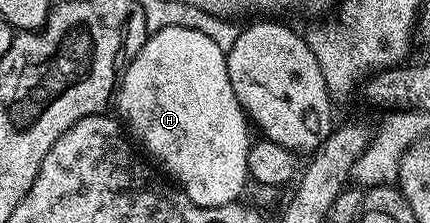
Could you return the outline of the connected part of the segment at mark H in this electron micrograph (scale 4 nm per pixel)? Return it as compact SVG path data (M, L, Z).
M186 27L159 29L158 31L152 32L152 34L146 38L145 44L139 49L137 56L126 65L119 80L119 86L115 92L115 111L117 107L118 112L116 111L116 114L123 120L124 126L128 128L130 132L133 130L134 133L137 134L138 141L149 150L150 157L157 159L158 164L156 163L156 166L160 168L170 180L177 179L176 186L184 191L185 196L187 196L196 207L218 207L219 205L238 202L238 200L242 198L240 196L241 190L244 189L245 183L247 184L247 180L249 179L247 153L249 152L249 144L251 142L251 136L249 136L251 127L247 122L245 111L239 105L239 101L235 97L235 89L231 89L231 77L227 77L226 54L223 49L219 49L219 45L215 45L215 41L211 41L211 37L207 37L207 33L199 33L199 29L187 29Z

